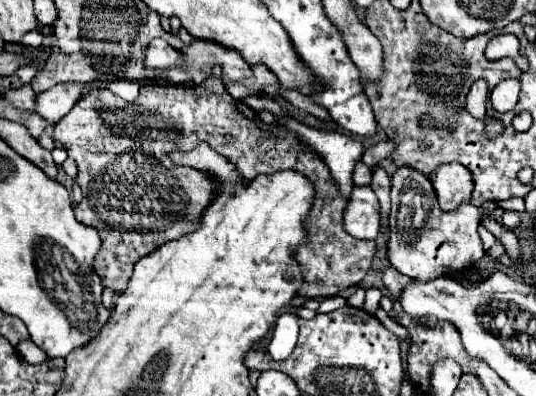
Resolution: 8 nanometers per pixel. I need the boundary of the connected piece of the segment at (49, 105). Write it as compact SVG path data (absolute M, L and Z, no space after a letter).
M64 82L64 84L56 84L54 88L50 88L48 92L42 92L40 96L36 96L36 112L48 122L48 124L56 124L60 118L64 118L74 104L98 90L100 86L90 84L90 82Z

